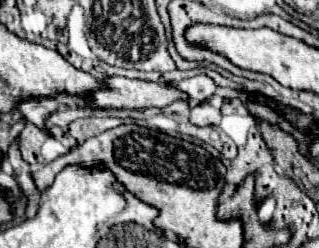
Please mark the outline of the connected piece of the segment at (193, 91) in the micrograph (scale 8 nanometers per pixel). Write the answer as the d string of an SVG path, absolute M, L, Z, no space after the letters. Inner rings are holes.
M198 74L194 78L182 80L176 84L178 90L182 90L184 94L188 94L192 104L202 104L204 100L212 98L216 92L216 84L212 82L212 78L208 78L206 74Z

